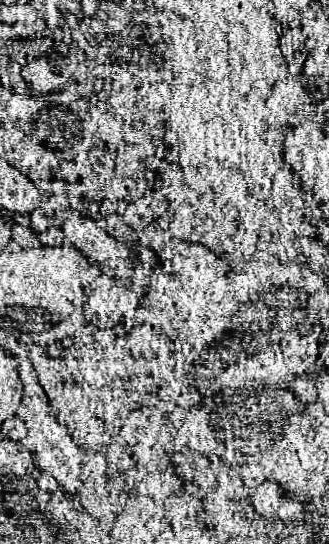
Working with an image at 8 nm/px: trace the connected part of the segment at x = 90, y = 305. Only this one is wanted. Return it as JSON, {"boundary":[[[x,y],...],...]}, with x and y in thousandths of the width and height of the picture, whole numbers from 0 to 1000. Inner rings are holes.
{"boundary":[[[304,502],[274,517],[249,535],[255,553],[255,583],[274,597],[334,605],[371,579],[359,528],[347,513],[322,502]]]}

